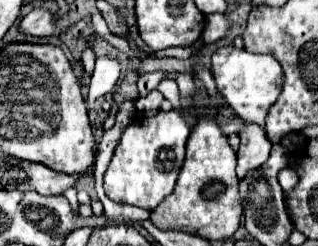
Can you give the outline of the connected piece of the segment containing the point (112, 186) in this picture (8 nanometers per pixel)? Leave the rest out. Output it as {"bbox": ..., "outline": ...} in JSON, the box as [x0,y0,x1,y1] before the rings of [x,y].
{"bbox":[104,112,190,210],"outline":[[[158,112],[156,116],[136,118],[122,134],[112,162],[104,174],[106,196],[118,204],[154,210],[172,190],[184,164],[190,128],[178,112]]]}

